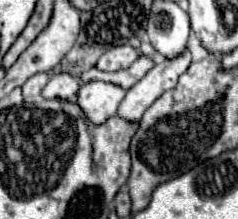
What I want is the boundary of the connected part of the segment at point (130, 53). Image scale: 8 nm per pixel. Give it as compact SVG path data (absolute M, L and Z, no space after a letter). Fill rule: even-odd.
M130 44L116 46L114 50L108 50L106 54L100 56L96 68L98 70L106 70L106 72L116 72L116 70L128 68L138 56L140 56L140 52L136 48L132 48Z

